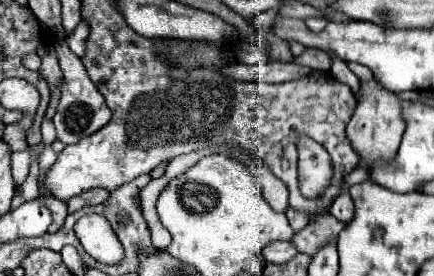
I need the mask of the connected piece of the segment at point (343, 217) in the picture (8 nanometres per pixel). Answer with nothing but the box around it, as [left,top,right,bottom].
[331,192,355,222]

